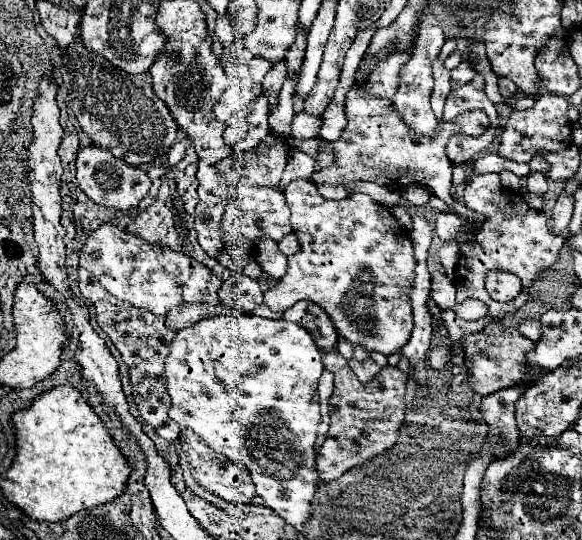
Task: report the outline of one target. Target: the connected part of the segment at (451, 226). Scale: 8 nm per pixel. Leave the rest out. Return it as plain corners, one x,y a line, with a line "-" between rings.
440,212
437,215
434,232
442,242
452,242
463,227
463,220
454,213

